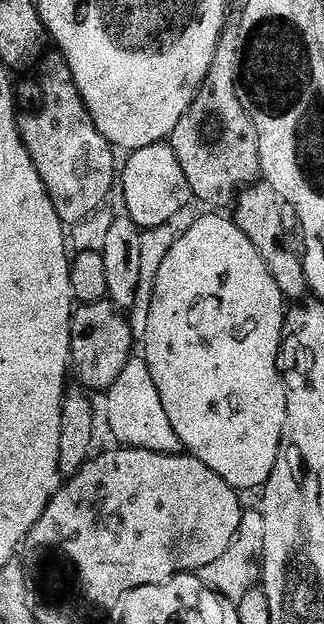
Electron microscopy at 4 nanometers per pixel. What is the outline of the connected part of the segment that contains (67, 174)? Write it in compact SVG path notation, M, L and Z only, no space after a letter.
M53 75L41 83L45 98L43 109L22 114L17 128L55 205L55 213L59 213L66 228L72 229L109 203L109 194L113 187L115 191L115 180L119 175L119 159L117 163L113 144L105 140L89 116L79 89L62 75Z

